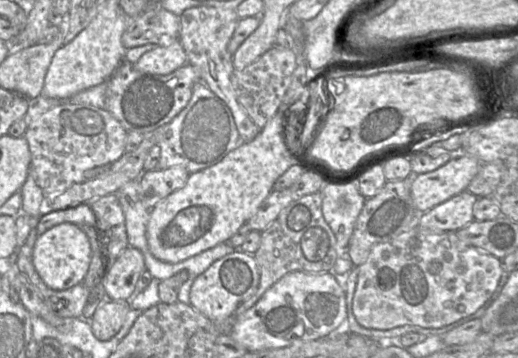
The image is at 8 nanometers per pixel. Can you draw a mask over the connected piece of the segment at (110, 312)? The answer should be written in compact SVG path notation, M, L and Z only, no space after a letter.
M113 300L99 306L91 318L94 336L100 341L113 338L123 326L130 310L130 301Z

